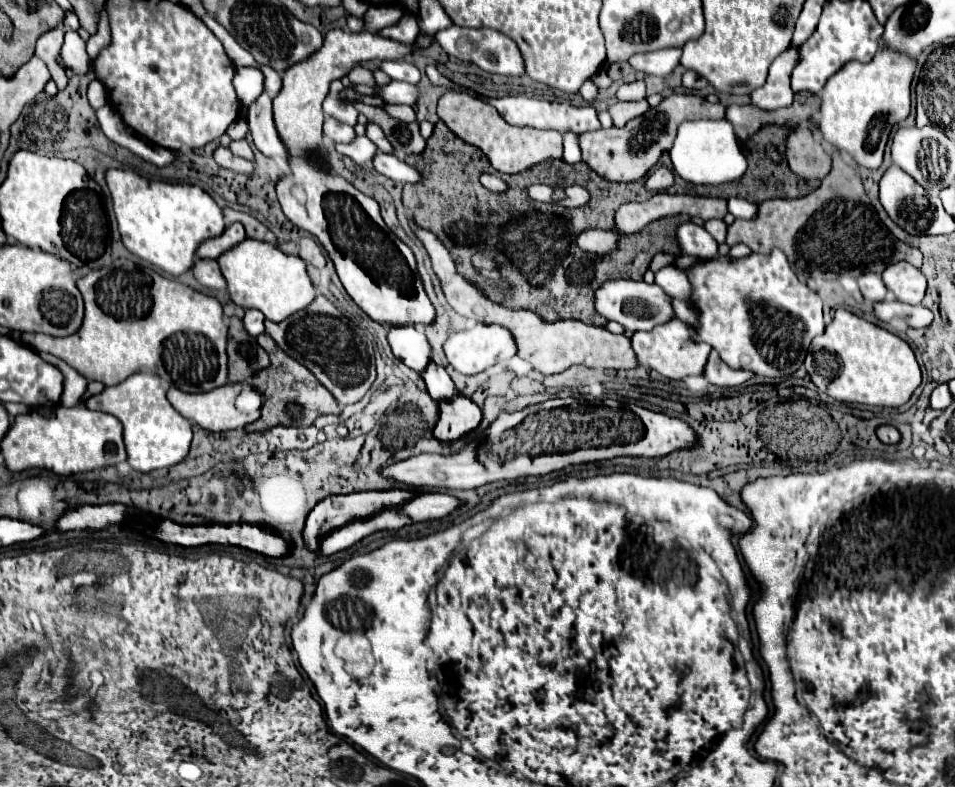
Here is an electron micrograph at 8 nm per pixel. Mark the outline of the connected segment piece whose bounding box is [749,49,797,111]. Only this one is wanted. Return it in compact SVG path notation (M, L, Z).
M787 49L785 53L781 53L769 67L767 83L749 95L751 105L763 111L773 111L791 105L795 95L789 87L789 79L795 63L797 63L797 49Z

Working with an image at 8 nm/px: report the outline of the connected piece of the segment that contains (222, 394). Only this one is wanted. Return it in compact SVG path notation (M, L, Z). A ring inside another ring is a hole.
M227 383L219 389L211 389L207 393L185 393L185 391L179 391L177 387L169 387L167 391L167 399L169 403L189 421L195 421L199 427L207 429L207 431L229 431L229 429L237 429L237 427L243 427L251 421L255 421L259 417L259 413L253 413L253 415L241 415L235 407L233 407L233 397L243 389L243 383Z

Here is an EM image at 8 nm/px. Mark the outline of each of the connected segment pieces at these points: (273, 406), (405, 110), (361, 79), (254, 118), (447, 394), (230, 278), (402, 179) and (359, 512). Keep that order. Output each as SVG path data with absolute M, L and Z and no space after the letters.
M267 333L259 335L257 341L269 353L271 365L253 377L253 387L259 393L263 393L263 409L261 409L261 419L247 425L247 431L263 431L273 425L307 427L319 415L339 415L341 407L337 405L333 395L313 377L313 373L307 367L291 359Z
M383 105L383 111L389 117L395 117L397 121L403 121L403 123L415 121L415 111L411 107L407 107L407 105Z
M355 67L347 77L349 77L351 83L355 83L355 85L359 85L359 83L369 85L369 87L375 87L375 85L377 85L373 73L371 73L369 69L365 69L365 67Z
M261 93L255 103L249 105L247 123L253 135L255 147L271 159L287 159L287 151L277 135L277 129L273 125L273 113L271 113L271 97L267 93Z
M433 359L427 363L427 369L421 373L421 377L429 389L429 395L435 401L447 401L455 395L455 385L453 385L451 377L447 375L445 367L437 365Z
M245 239L231 249L231 253L223 253L217 263L227 281L227 291L233 303L245 309L257 309L269 321L279 323L291 313L305 309L315 299L315 289L307 277L305 261L295 255L281 253L273 243Z
M379 151L373 157L373 169L379 175L393 179L393 181L399 181L399 183L417 183L421 179L413 167L409 167L403 159L399 159L393 153L381 153Z
M389 489L389 491L361 491L361 493L349 493L349 495L329 495L325 497L307 517L307 523L305 523L305 529L303 529L303 539L305 539L305 545L311 549L311 551L317 551L319 545L319 535L325 535L353 519L361 519L361 517L371 517L375 511L379 509L385 509L385 507L393 507L393 505L399 505L403 501L407 501L407 497L415 497L415 493L411 491L403 491L403 489Z

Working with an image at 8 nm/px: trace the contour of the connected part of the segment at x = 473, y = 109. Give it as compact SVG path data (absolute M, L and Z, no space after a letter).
M447 91L441 99L439 99L439 107L437 113L441 117L441 121L465 143L471 143L475 147L479 147L489 163L499 171L499 173L507 173L507 175L517 175L541 161L547 159L561 159L563 153L563 135L557 131L541 131L541 129L533 129L533 127L517 127L517 125L509 125L495 107L491 107L489 103L471 97L467 93L461 91Z

